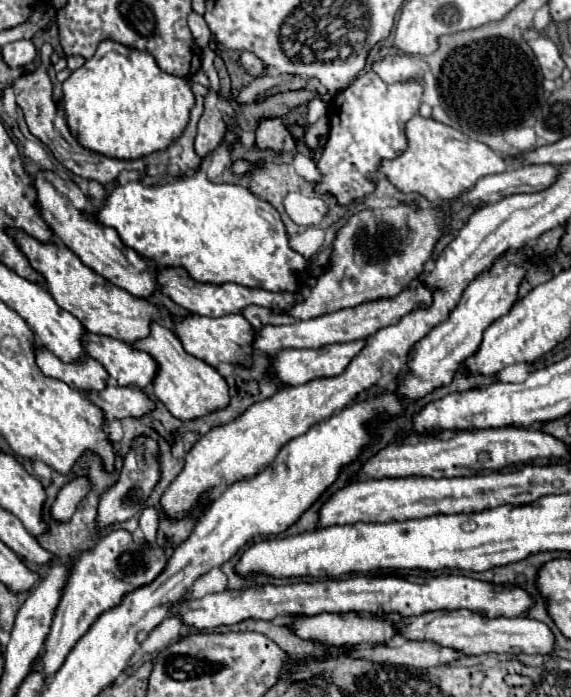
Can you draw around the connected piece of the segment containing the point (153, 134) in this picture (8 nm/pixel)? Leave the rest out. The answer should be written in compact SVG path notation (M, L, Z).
M104 40L86 64L64 82L66 124L86 150L108 158L136 160L174 142L188 124L194 94L186 78L166 74L148 52Z

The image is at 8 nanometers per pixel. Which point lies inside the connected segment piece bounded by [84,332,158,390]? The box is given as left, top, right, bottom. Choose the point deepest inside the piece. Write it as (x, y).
(131, 367)

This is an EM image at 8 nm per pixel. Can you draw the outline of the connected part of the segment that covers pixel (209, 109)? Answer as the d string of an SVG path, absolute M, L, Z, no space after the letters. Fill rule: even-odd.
M206 96L204 98L204 114L198 122L198 134L194 148L200 158L204 158L208 152L212 152L220 142L226 132L226 124L222 120L220 110L216 108L218 96Z

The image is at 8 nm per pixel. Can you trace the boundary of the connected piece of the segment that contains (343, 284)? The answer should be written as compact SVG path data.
M410 204L384 210L364 210L352 216L332 244L326 272L318 276L306 298L292 306L290 316L308 320L342 308L354 308L370 300L396 296L422 272L436 240L440 238L440 226L446 216L446 210L434 206L422 210Z

